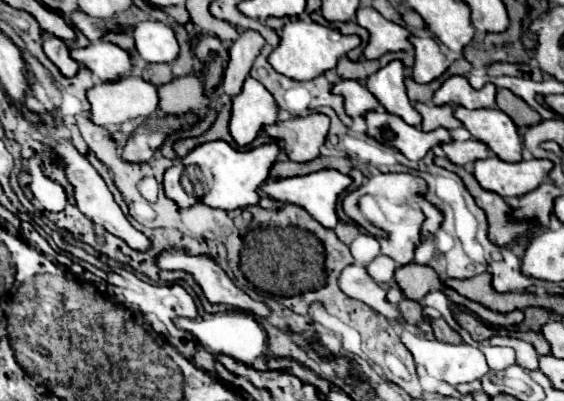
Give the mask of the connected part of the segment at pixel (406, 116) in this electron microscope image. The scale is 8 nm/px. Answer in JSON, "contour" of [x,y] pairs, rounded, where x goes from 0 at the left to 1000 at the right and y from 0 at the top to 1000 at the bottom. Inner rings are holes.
{"contour":[[[709,150],[691,155],[649,200],[649,219],[691,279],[709,289],[727,314],[745,314],[748,289],[734,274],[716,219],[716,165]]]}

